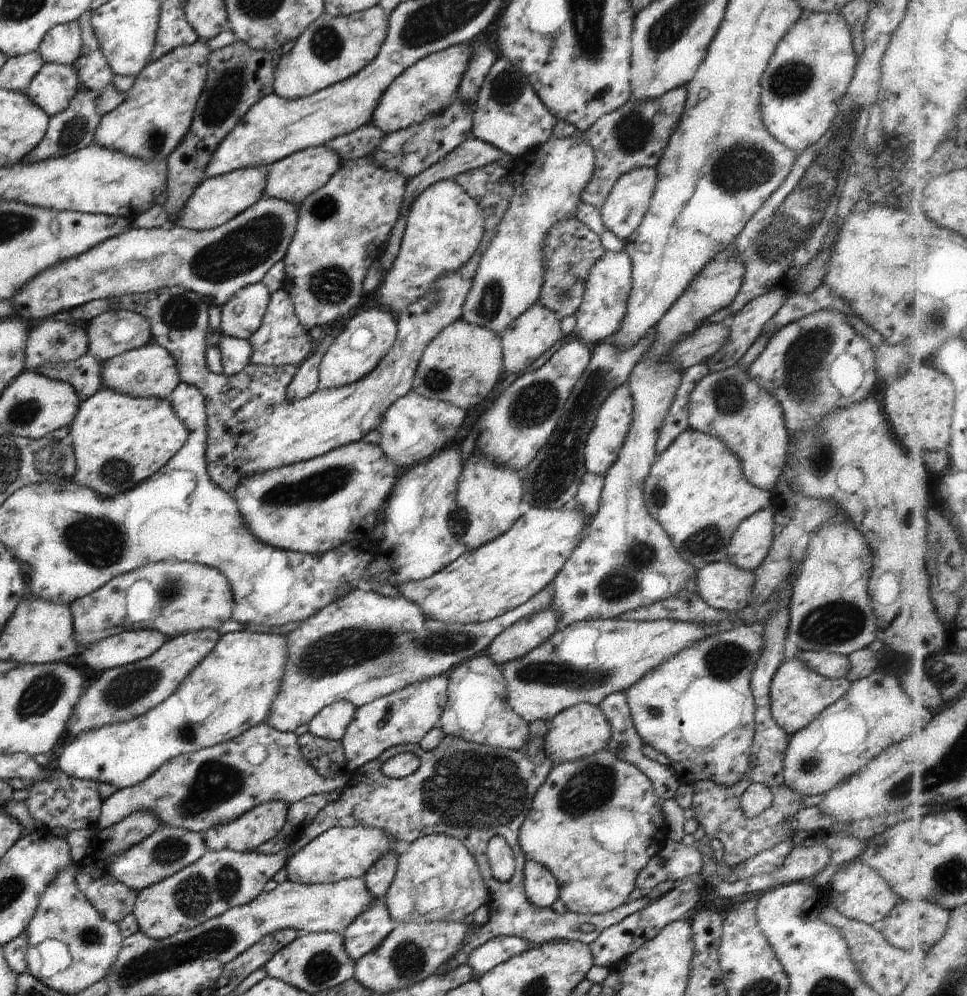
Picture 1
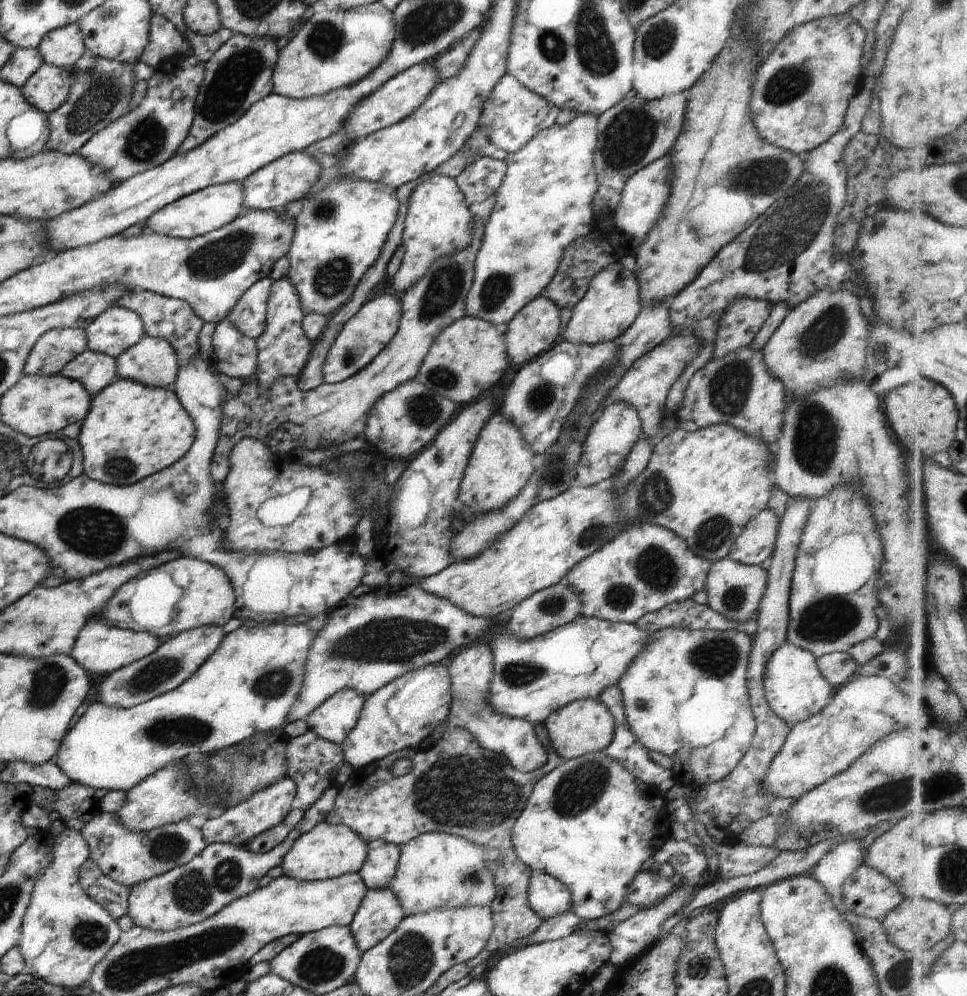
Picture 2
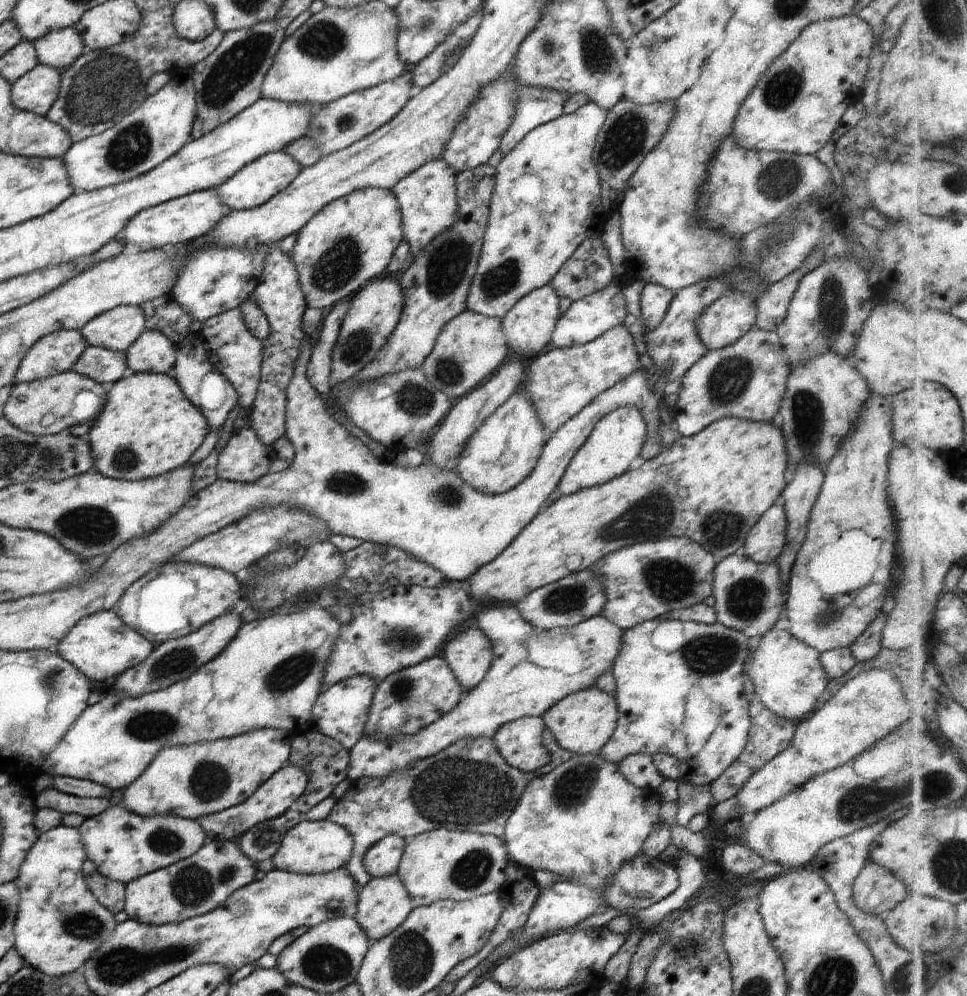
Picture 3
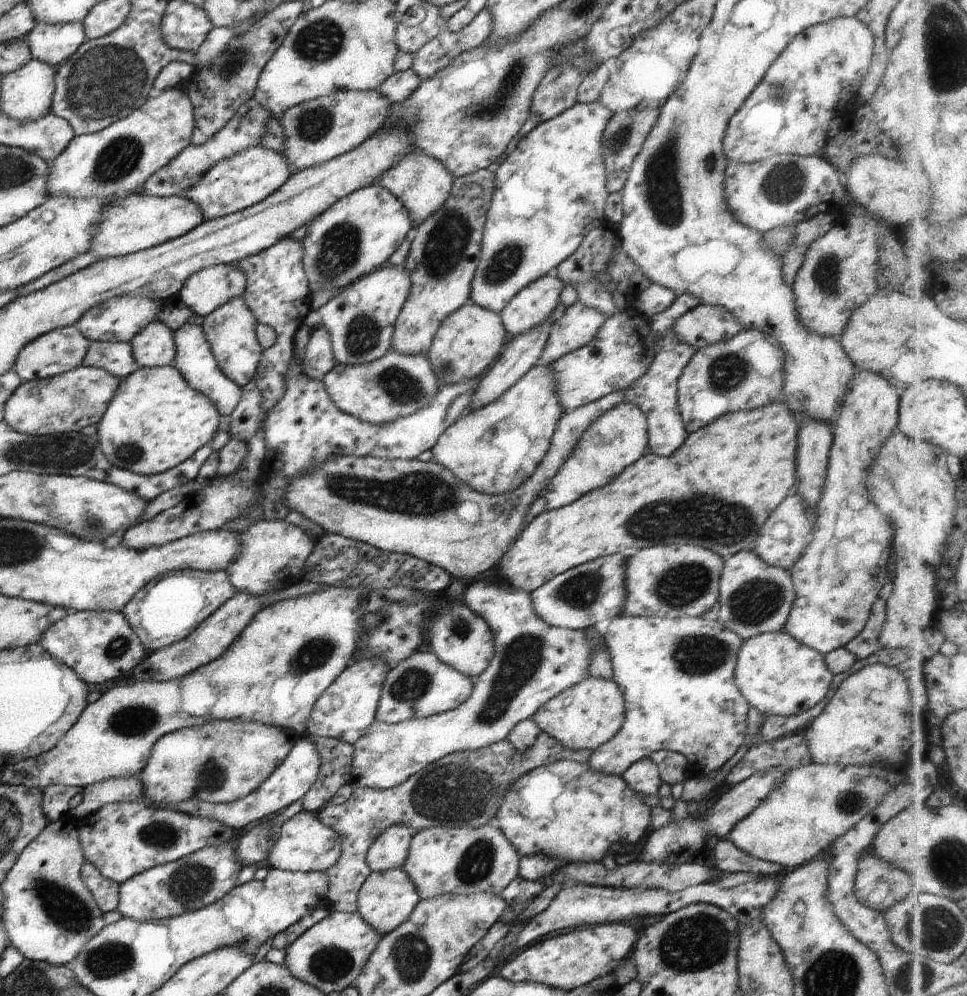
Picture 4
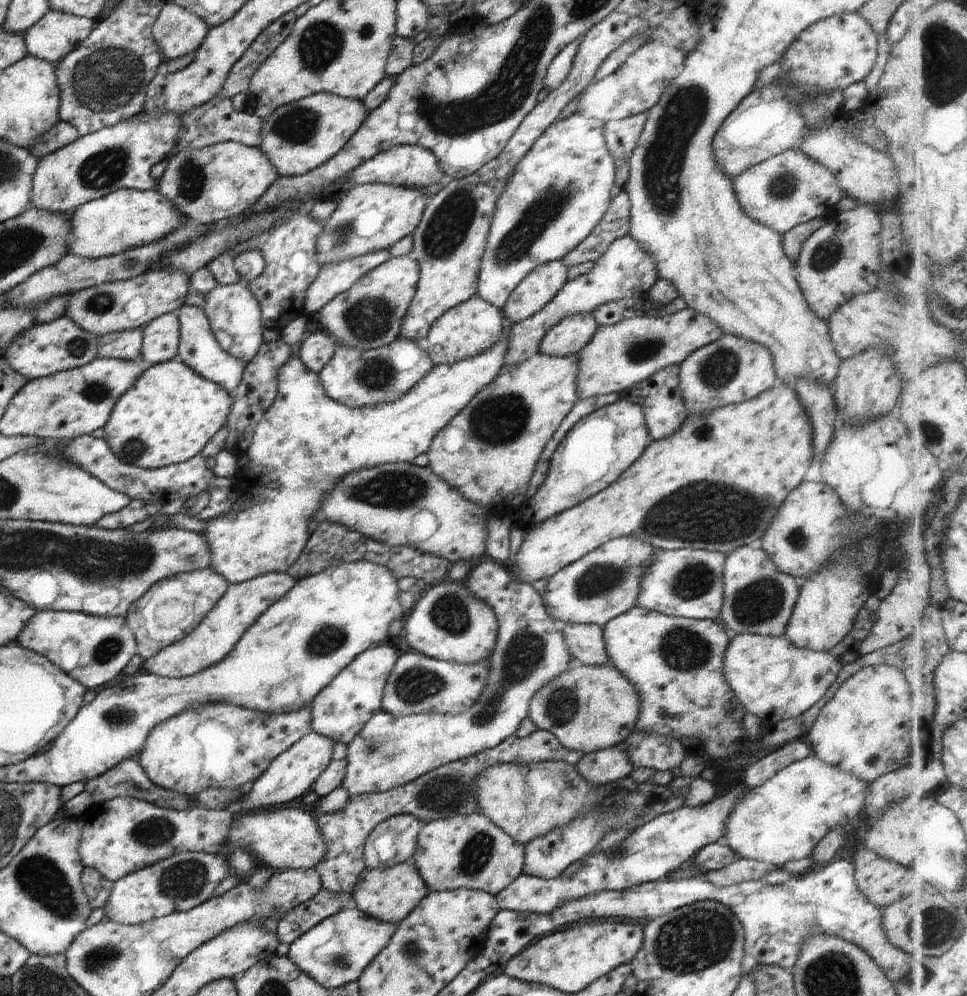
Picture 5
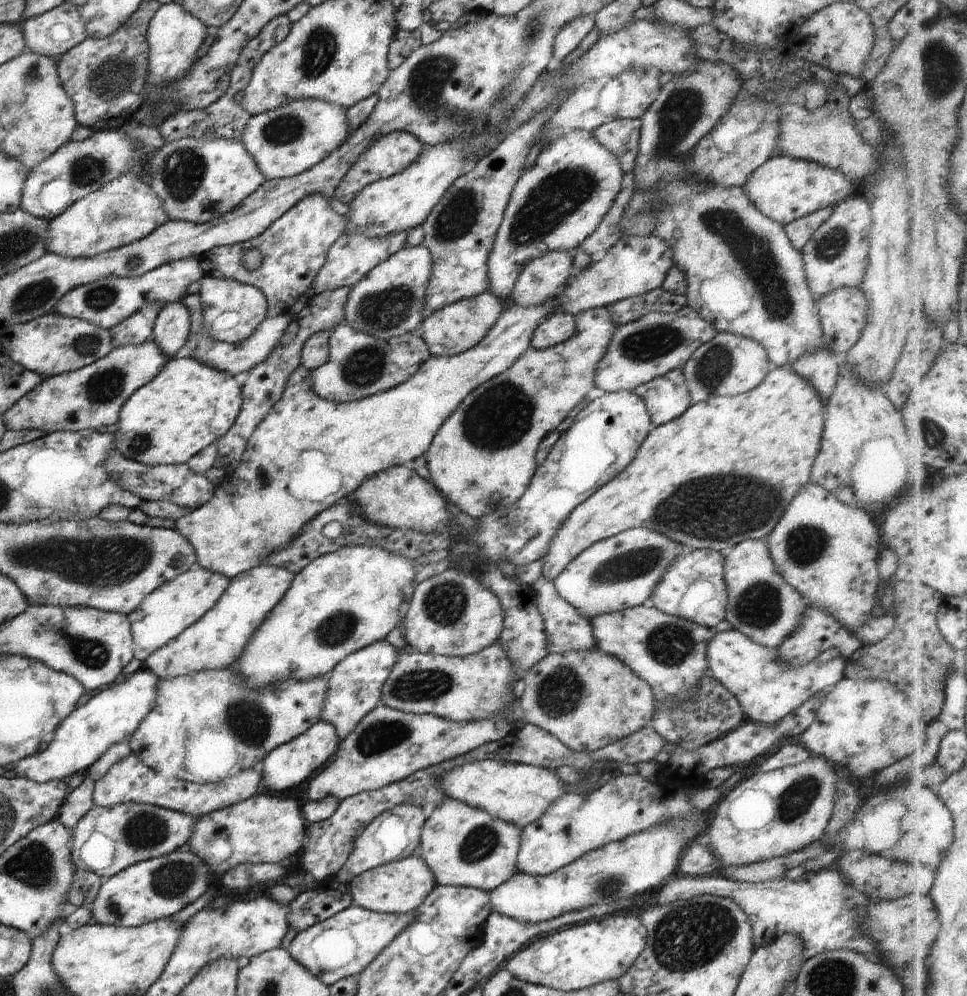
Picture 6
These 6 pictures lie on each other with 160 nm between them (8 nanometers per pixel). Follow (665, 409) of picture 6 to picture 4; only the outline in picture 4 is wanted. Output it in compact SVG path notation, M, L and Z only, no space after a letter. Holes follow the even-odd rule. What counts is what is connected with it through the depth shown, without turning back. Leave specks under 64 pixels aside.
M681 294L675 298L675 301L664 312L648 318L651 330L656 332L657 351L654 360L646 374L643 374L636 382L623 390L625 402L639 406L646 417L649 436L648 452L661 457L672 456L689 435L680 417L677 382L684 367L690 362L692 355L697 350L679 339L679 336L675 335L673 331L673 326L678 317L690 312L700 304L701 300L699 298L691 294Z

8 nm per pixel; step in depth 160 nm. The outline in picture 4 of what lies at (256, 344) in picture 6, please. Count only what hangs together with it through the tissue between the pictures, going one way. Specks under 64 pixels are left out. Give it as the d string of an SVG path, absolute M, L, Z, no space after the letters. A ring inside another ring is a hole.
M183 324L172 332L175 342L175 359L172 366L180 372L192 390L206 394L210 400L238 400L240 387L220 370L201 325Z

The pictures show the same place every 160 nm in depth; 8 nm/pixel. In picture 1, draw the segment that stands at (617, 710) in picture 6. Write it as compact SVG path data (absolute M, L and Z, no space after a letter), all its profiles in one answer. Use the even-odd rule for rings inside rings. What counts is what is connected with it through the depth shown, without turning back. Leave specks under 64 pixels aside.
M578 703L559 712L549 721L548 732L544 737L544 748L554 766L596 754L608 746L611 726L604 711L590 703Z

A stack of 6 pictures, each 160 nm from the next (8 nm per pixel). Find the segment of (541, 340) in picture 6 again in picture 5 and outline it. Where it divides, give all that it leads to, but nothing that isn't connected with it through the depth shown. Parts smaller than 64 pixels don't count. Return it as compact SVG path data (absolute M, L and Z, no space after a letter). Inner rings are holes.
M591 313L567 316L544 335L539 352L549 357L577 355L590 342L598 327Z

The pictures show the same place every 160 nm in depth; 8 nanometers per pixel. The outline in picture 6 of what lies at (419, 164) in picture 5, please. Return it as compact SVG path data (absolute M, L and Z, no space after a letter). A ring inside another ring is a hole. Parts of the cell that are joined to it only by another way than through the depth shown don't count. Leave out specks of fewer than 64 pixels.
M396 131L379 137L350 167L350 170L344 175L344 178L342 178L340 184L337 186L332 198L348 205L365 186L380 179L389 179L394 175L400 174L404 169L407 169L426 148L427 146L423 142L420 142L418 138L405 132Z

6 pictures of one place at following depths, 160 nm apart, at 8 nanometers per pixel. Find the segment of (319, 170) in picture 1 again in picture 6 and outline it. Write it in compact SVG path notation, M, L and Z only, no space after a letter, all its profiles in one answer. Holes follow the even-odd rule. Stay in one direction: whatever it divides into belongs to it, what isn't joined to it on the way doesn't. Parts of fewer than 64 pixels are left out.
M186 137L166 143L146 161L152 164L149 185L161 200L170 221L200 224L214 220L234 210L267 180L242 141L236 139Z

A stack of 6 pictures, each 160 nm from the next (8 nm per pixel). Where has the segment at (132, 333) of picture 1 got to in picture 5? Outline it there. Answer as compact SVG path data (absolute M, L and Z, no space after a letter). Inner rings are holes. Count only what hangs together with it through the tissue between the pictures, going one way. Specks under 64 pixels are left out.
M162 269L150 271L125 281L100 283L70 294L65 315L82 330L102 336L145 327L159 316L174 313L186 300L190 274Z

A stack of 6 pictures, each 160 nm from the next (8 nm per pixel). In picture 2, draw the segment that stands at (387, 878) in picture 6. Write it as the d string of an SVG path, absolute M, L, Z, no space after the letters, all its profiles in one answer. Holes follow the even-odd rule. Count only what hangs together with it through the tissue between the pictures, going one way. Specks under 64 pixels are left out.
M390 887L368 889L347 927L363 953L394 932L404 917L401 904Z

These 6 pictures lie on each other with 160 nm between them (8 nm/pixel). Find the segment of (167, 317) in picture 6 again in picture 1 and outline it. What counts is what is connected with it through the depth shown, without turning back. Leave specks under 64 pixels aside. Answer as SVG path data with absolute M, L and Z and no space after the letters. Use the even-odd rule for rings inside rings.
M154 340L140 348L130 348L114 358L101 363L99 372L104 388L120 394L145 399L166 399L181 383L176 361L170 353Z

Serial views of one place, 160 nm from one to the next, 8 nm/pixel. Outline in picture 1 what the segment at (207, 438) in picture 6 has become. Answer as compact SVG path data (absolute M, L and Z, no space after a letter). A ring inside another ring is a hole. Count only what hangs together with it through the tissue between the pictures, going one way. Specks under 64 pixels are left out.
M102 387L79 404L78 412L72 419L66 441L75 458L76 470L71 479L107 497L122 494L156 474L185 445L188 435L188 429L174 414L167 399L136 398Z

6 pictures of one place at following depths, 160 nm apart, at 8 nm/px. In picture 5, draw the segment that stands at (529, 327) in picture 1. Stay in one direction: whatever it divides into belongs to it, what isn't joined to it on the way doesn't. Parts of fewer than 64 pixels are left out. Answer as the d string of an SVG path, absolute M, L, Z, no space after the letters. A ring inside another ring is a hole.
M562 261L541 265L512 291L504 305L507 323L522 322L540 312L563 289L569 268Z

